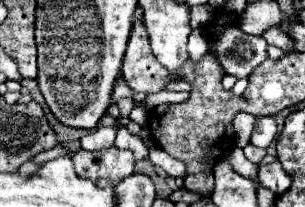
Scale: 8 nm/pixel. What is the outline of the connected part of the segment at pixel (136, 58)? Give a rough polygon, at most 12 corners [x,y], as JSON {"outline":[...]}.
{"outline":[[135,22],[123,60],[133,92],[159,92],[175,80],[153,56]]}

